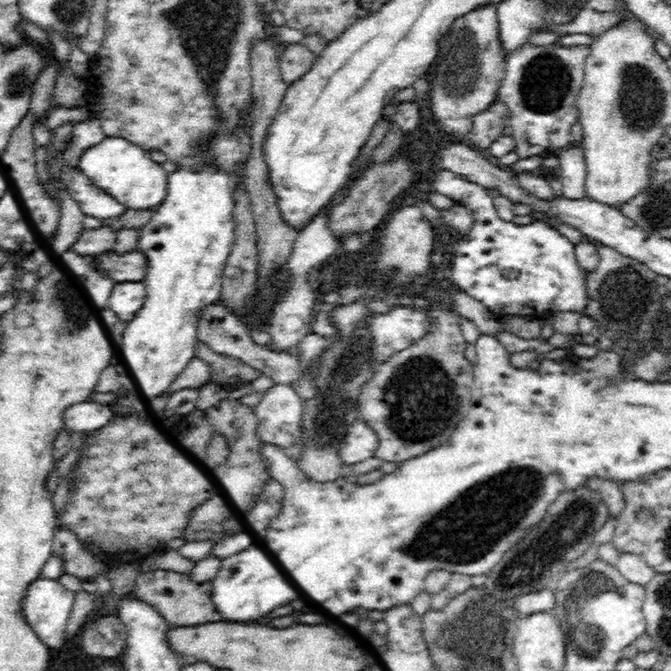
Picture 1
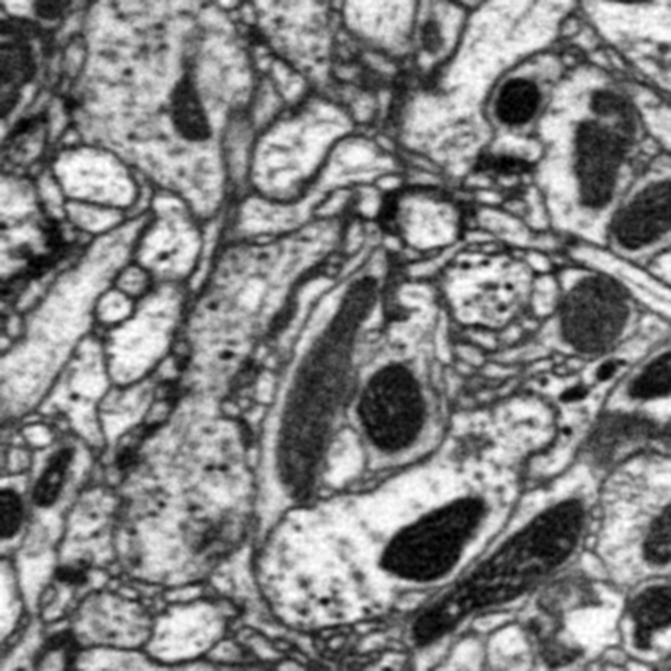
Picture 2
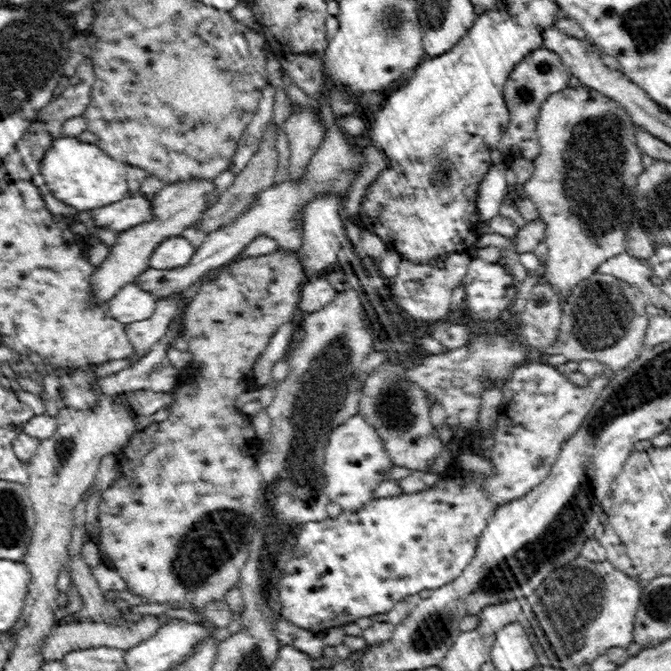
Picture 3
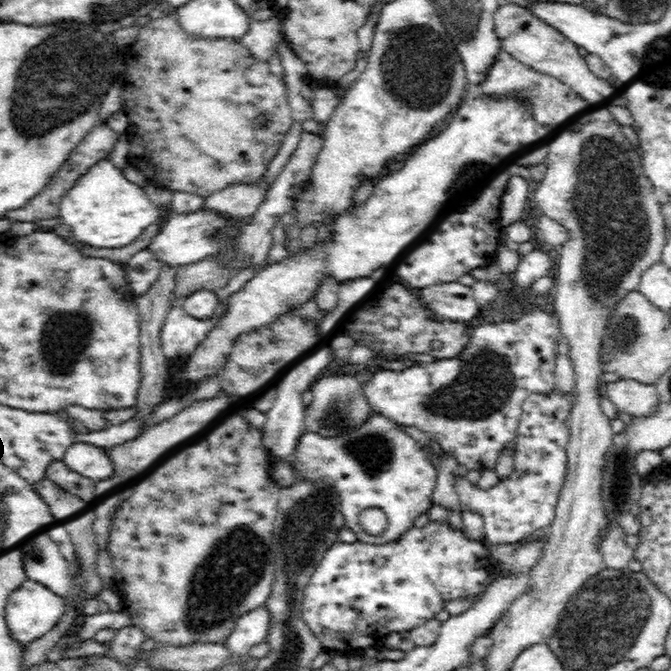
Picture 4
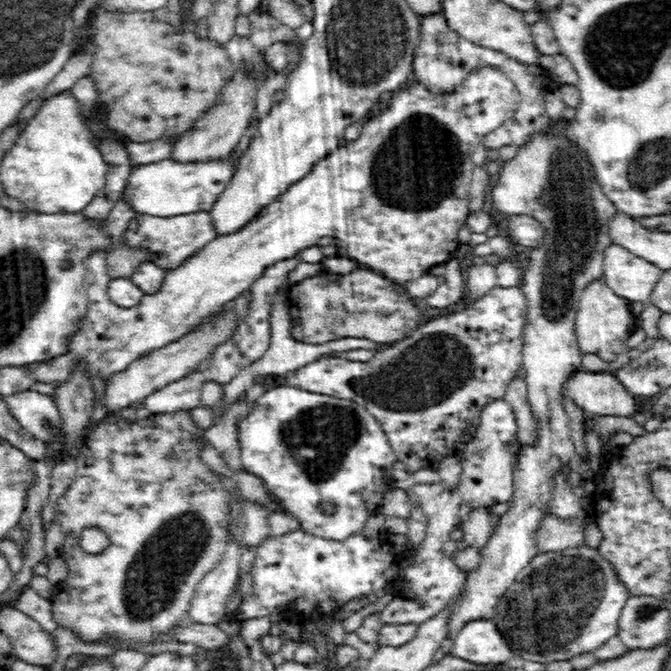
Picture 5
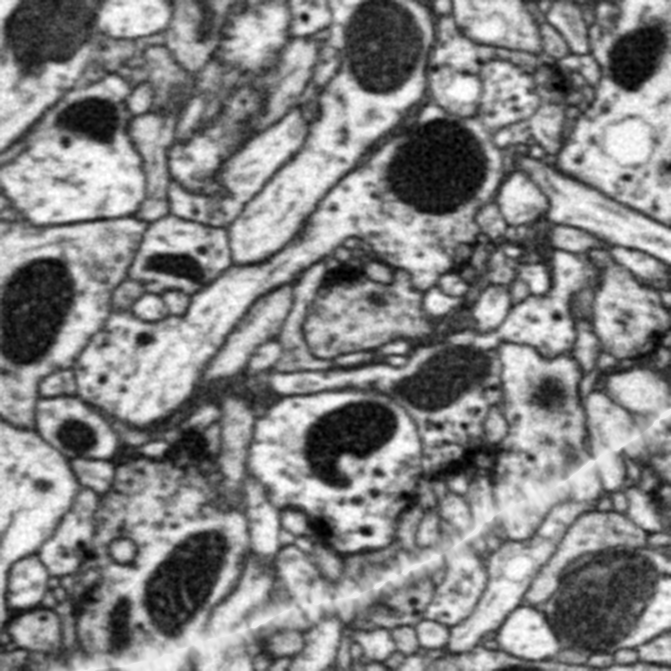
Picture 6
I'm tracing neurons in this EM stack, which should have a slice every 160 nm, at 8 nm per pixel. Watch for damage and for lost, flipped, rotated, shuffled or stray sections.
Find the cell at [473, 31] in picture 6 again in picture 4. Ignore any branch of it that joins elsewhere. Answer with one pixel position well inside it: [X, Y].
[520, 32]

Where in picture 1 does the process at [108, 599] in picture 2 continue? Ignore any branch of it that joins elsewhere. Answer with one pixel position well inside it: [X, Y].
[180, 601]

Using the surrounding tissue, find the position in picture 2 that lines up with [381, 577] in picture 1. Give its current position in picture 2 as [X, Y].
[351, 588]

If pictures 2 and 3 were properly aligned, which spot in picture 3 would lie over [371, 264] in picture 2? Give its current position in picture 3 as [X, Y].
[371, 264]

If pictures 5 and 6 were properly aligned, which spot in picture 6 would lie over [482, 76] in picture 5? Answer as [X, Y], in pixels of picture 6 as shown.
[499, 77]

